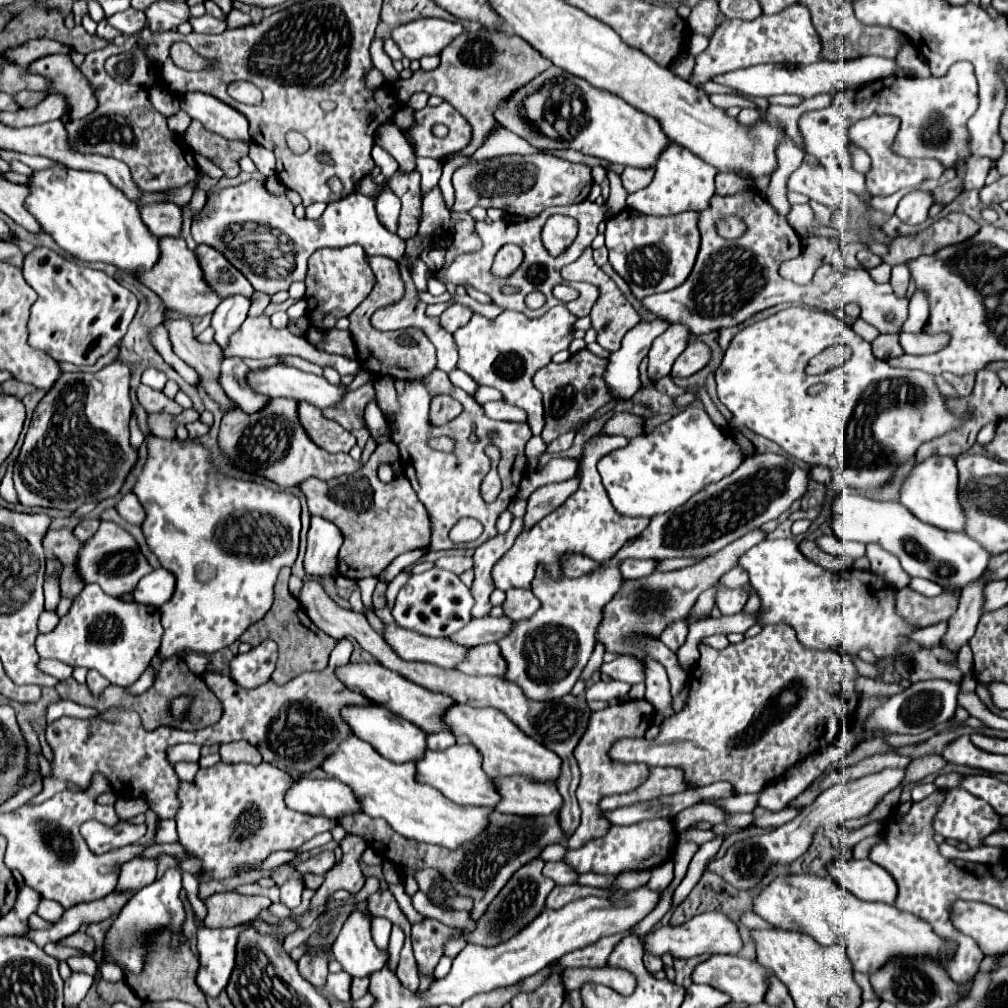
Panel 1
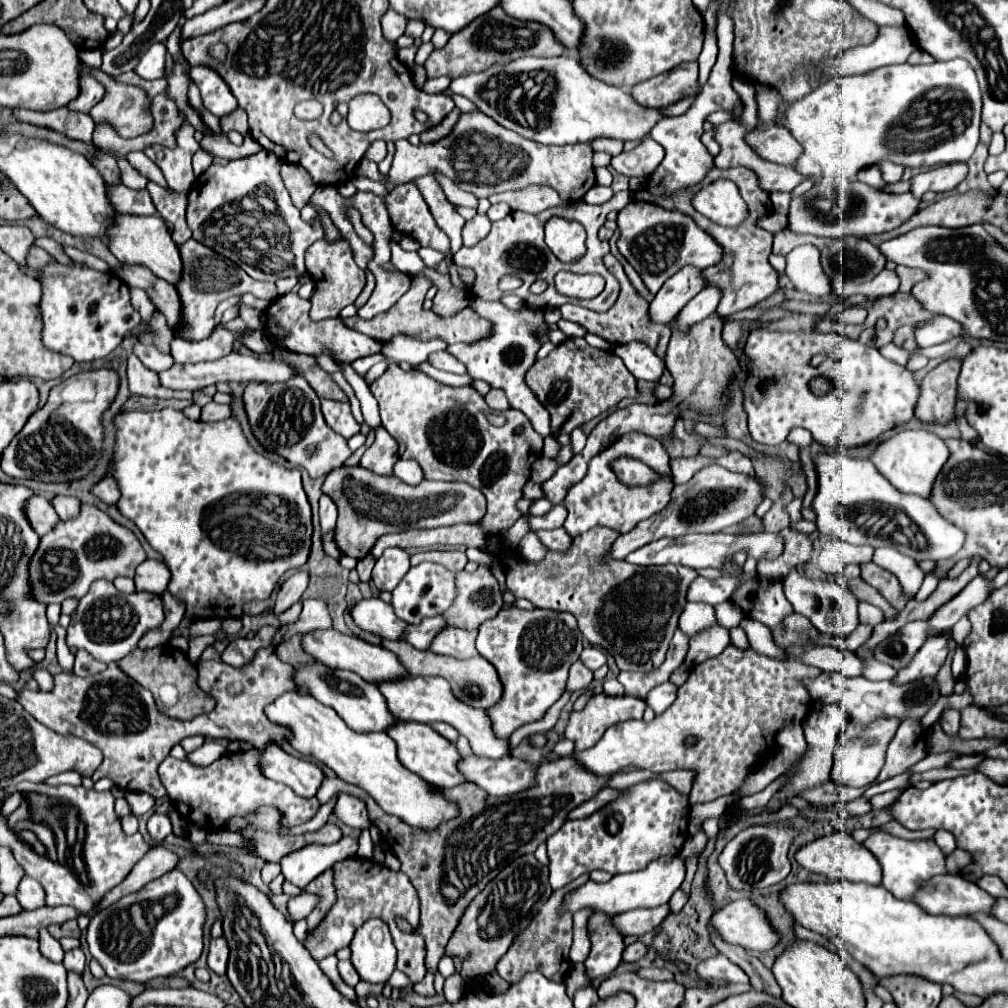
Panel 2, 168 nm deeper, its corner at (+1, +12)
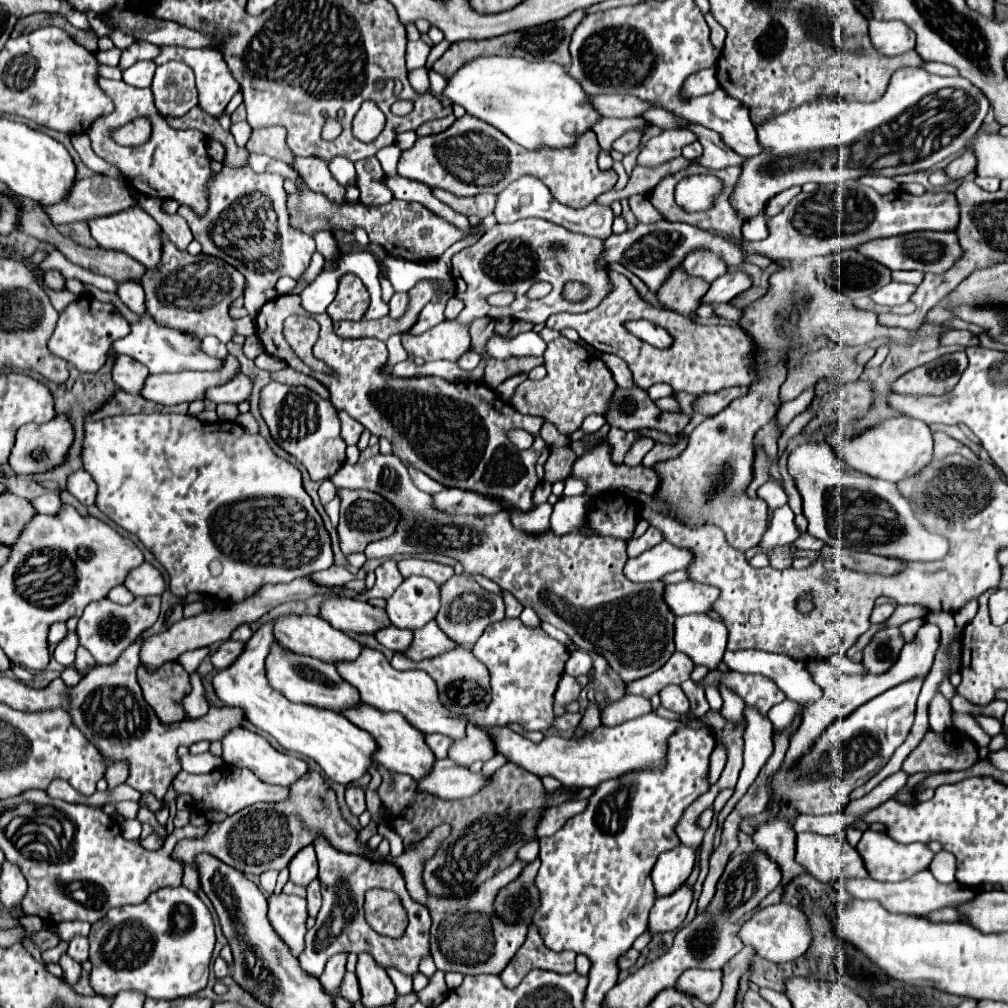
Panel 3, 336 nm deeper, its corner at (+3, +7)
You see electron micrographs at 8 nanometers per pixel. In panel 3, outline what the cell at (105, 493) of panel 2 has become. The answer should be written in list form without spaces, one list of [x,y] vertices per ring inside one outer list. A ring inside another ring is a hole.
[[[77,470],[75,474],[71,474],[69,480],[67,480],[67,490],[69,490],[69,494],[73,494],[83,506],[95,504],[97,484],[95,484],[93,476],[91,476],[87,470]]]

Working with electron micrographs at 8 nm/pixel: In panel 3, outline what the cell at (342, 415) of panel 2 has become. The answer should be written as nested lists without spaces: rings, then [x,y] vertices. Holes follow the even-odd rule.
[[[342,410],[337,411],[337,418],[339,418],[339,422],[341,422],[341,438],[343,438],[347,444],[357,444],[363,426],[361,426],[355,418],[351,418],[347,412]]]

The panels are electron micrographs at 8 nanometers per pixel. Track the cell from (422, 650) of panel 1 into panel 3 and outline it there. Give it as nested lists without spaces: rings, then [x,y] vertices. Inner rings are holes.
[[[327,600],[321,606],[321,618],[337,630],[357,634],[375,634],[379,628],[391,624],[383,608],[375,608],[361,600]]]

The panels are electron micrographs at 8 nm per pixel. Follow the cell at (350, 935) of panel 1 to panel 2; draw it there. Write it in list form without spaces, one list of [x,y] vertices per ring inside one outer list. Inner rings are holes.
[[[369,919],[357,927],[349,945],[351,963],[367,983],[387,983],[395,971],[395,947],[389,927],[381,919]]]

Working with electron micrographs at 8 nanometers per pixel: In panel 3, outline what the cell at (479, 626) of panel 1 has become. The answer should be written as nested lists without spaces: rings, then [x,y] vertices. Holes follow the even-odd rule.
[[[387,626],[383,630],[379,630],[375,634],[375,638],[385,646],[385,648],[391,648],[395,652],[405,652],[411,642],[413,642],[413,630],[401,630],[401,628],[395,628],[395,626]]]

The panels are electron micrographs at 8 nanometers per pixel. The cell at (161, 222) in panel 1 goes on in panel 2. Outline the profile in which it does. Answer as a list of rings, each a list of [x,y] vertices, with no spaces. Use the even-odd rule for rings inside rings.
[[[123,183],[107,185],[107,195],[111,199],[111,207],[115,213],[129,213],[129,215],[157,215],[157,209],[147,193],[147,189],[133,191]]]

